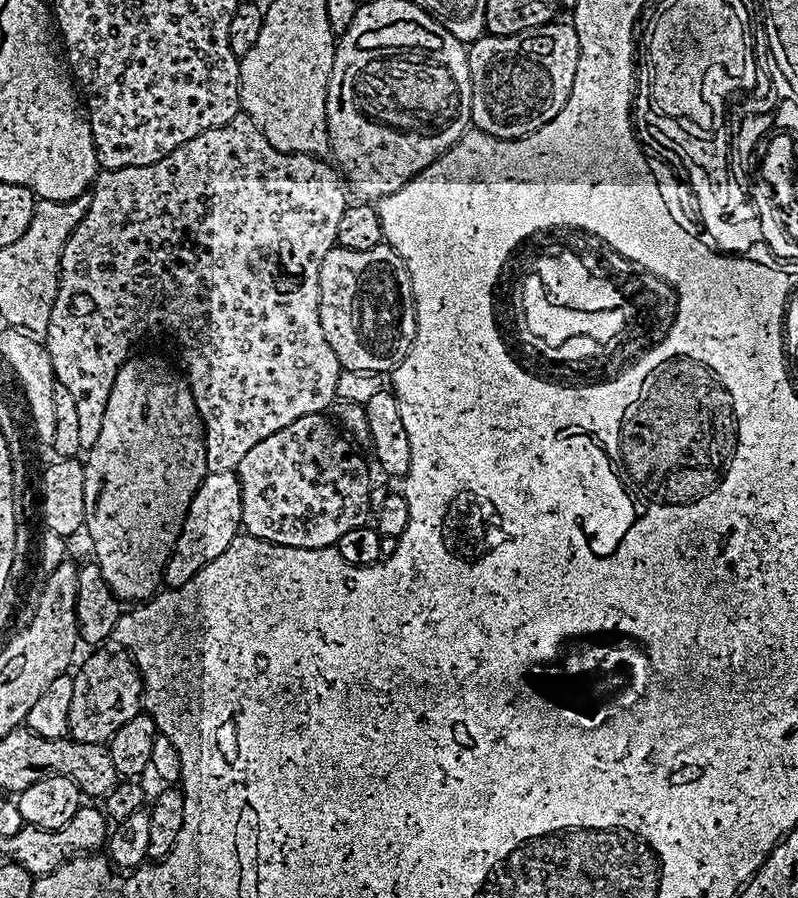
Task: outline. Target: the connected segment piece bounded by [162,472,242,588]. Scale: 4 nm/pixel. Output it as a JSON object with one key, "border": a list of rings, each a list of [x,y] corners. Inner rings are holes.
{"border":[[[209,472],[204,481],[198,486],[194,498],[188,507],[188,514],[184,518],[184,527],[180,529],[180,536],[176,540],[176,546],[172,549],[172,556],[168,560],[162,573],[165,585],[172,588],[180,588],[198,570],[202,570],[241,531],[240,515],[242,514],[242,502],[240,501],[240,480],[235,472]]]}

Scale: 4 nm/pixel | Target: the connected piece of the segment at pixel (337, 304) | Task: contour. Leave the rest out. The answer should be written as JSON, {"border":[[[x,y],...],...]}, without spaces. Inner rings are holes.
{"border":[[[387,243],[374,250],[331,248],[320,271],[320,321],[343,371],[391,373],[416,337],[416,299],[404,259]]]}

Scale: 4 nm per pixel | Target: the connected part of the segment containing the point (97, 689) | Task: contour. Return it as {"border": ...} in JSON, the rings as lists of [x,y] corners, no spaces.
{"border":[[[96,650],[93,656],[88,656],[84,660],[84,665],[81,666],[77,672],[74,672],[72,681],[74,682],[74,698],[70,698],[70,722],[68,723],[68,730],[71,739],[81,740],[82,742],[94,742],[95,744],[104,744],[111,740],[112,735],[118,730],[118,726],[122,726],[126,722],[130,722],[130,718],[141,715],[142,712],[142,697],[144,695],[144,682],[140,678],[140,670],[136,666],[135,660],[131,655],[124,650],[115,650],[116,652],[100,652],[104,650]]]}

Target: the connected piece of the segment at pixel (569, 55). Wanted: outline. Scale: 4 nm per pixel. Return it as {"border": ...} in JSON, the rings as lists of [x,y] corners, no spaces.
{"border":[[[553,22],[517,36],[489,36],[471,41],[468,65],[472,75],[472,124],[503,140],[529,136],[566,106],[578,70],[580,47],[571,23]]]}

